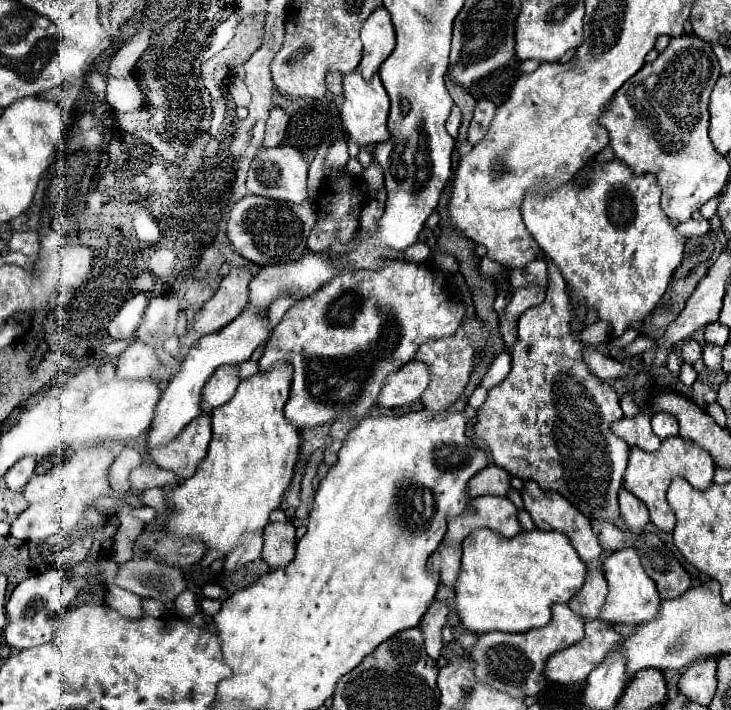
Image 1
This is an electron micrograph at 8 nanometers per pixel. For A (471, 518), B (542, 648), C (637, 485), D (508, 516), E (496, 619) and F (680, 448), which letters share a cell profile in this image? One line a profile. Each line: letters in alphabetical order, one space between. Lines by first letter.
A D
B
C F
E

